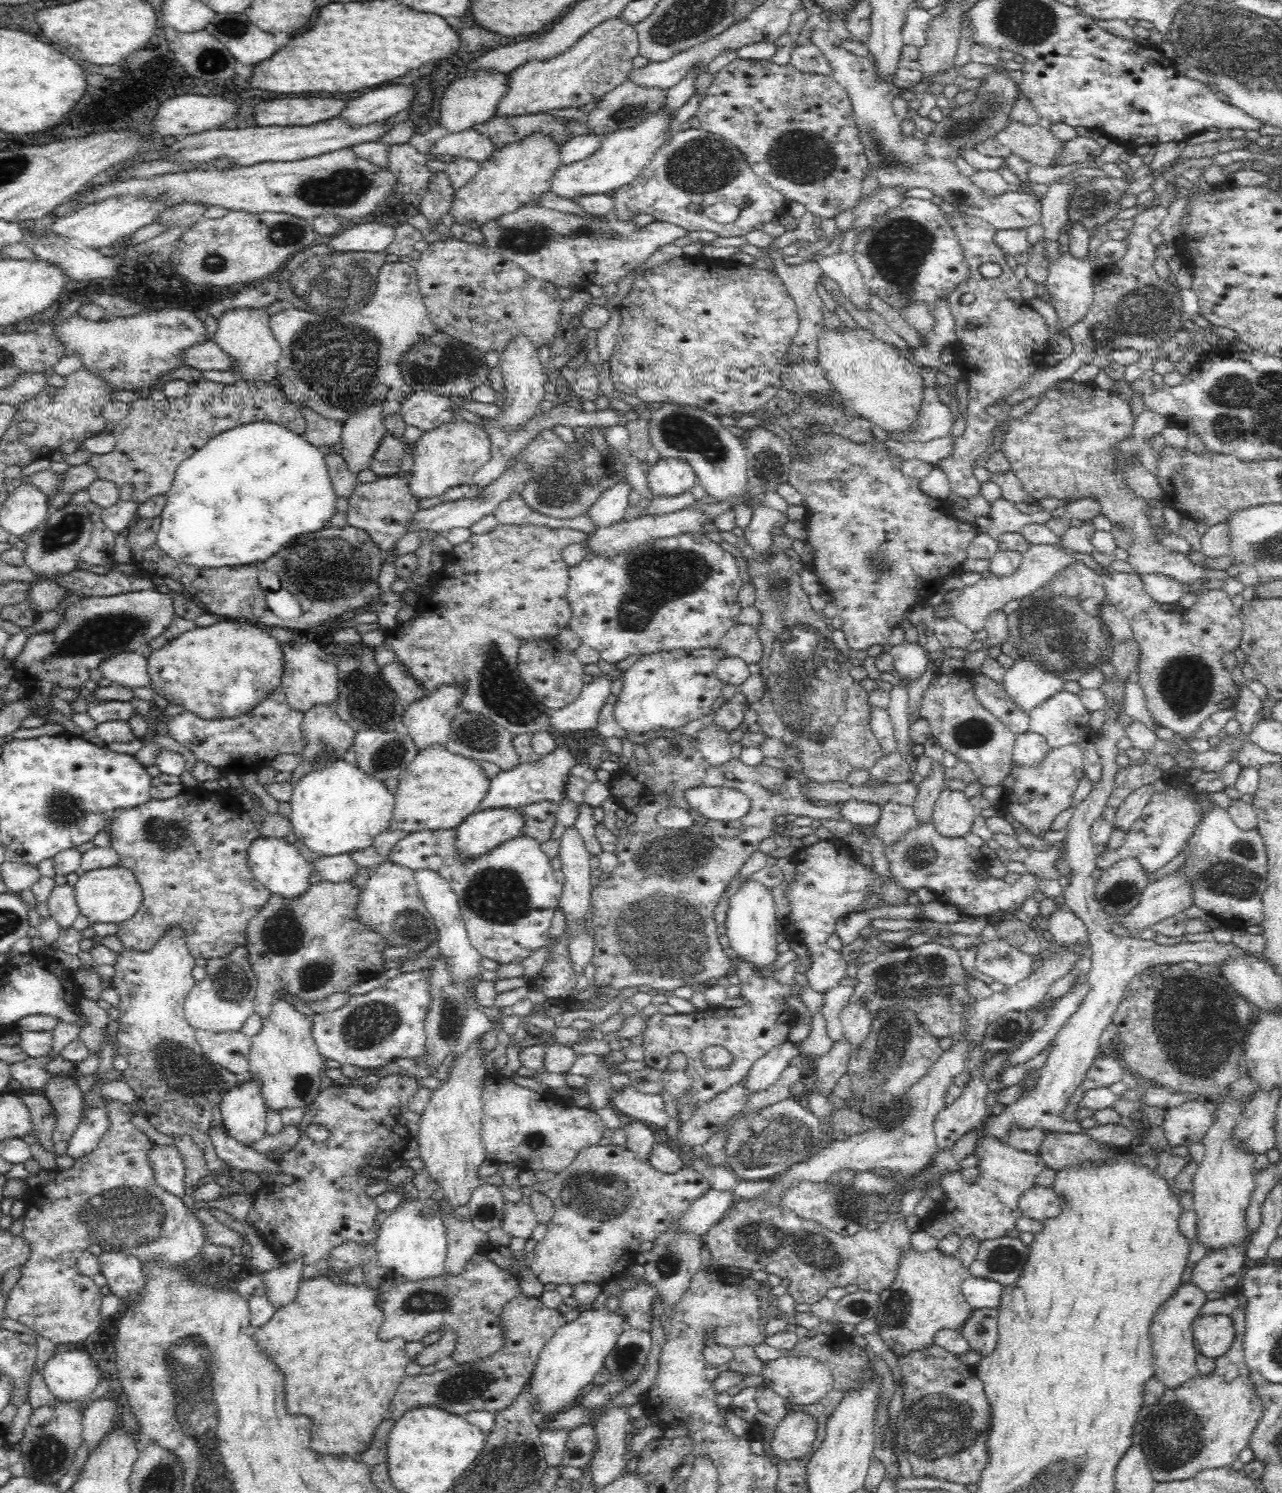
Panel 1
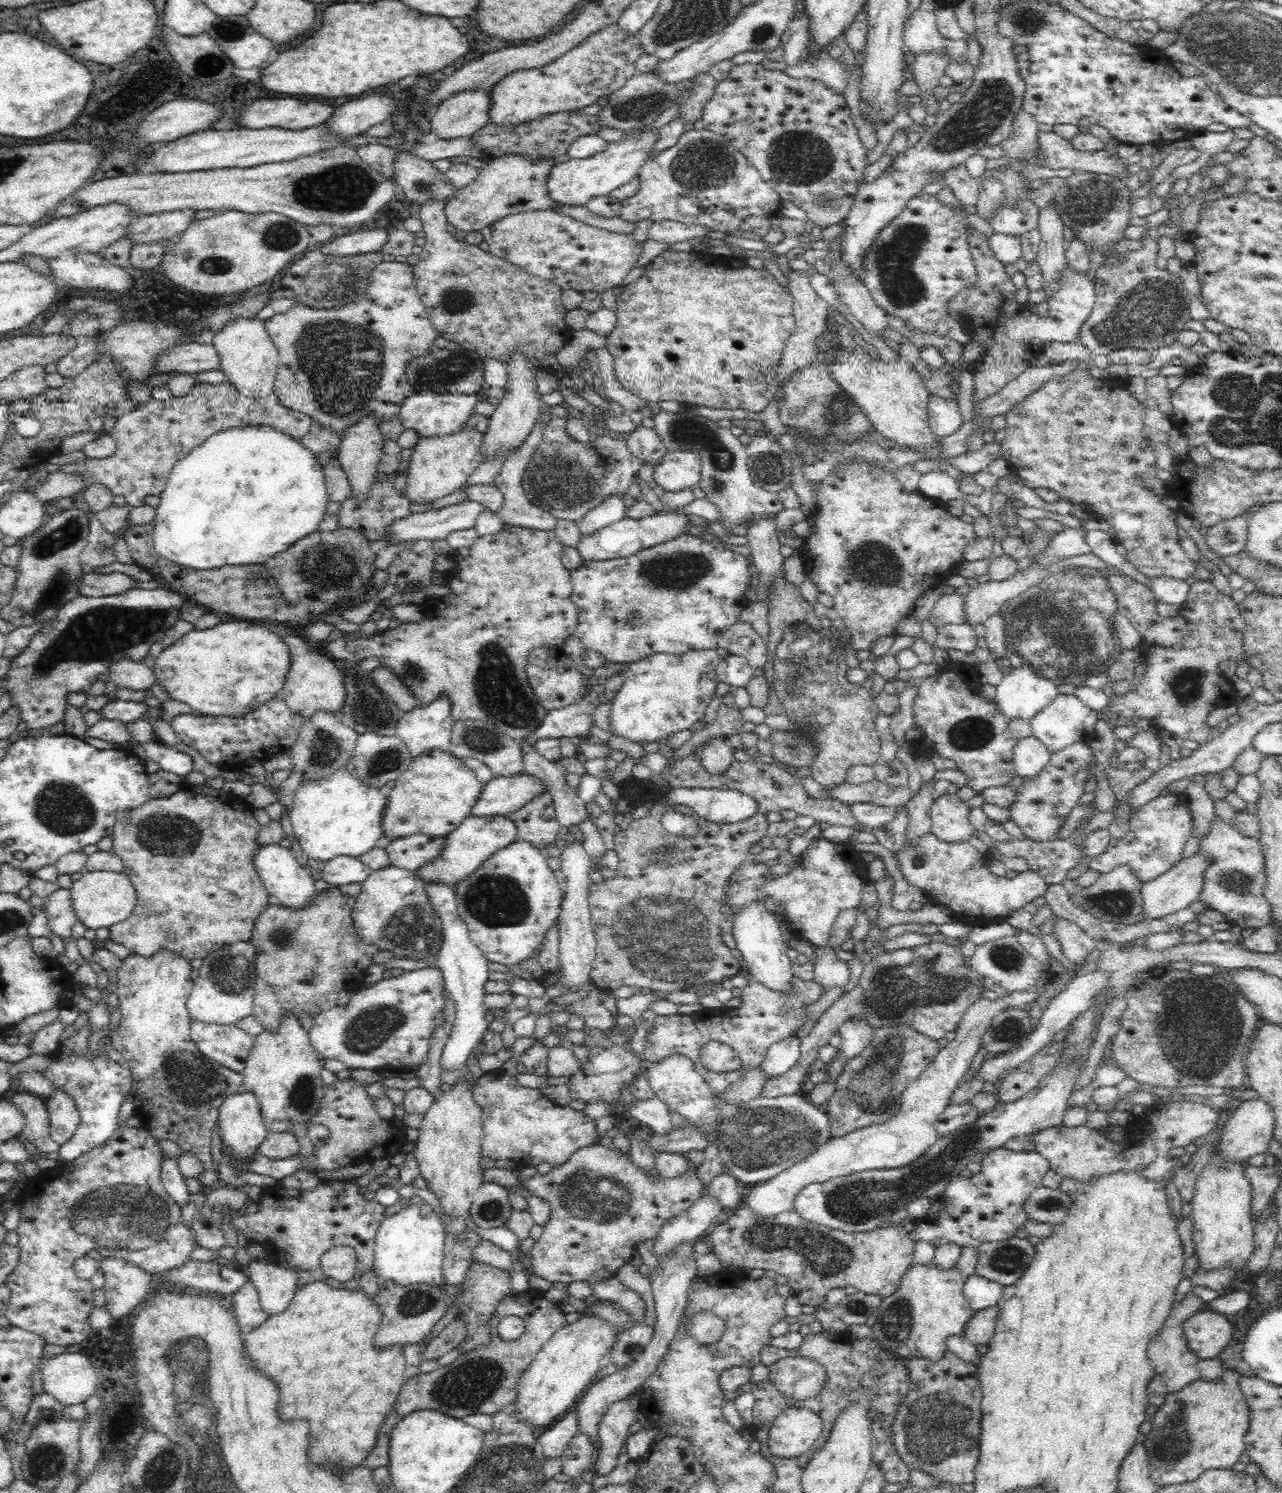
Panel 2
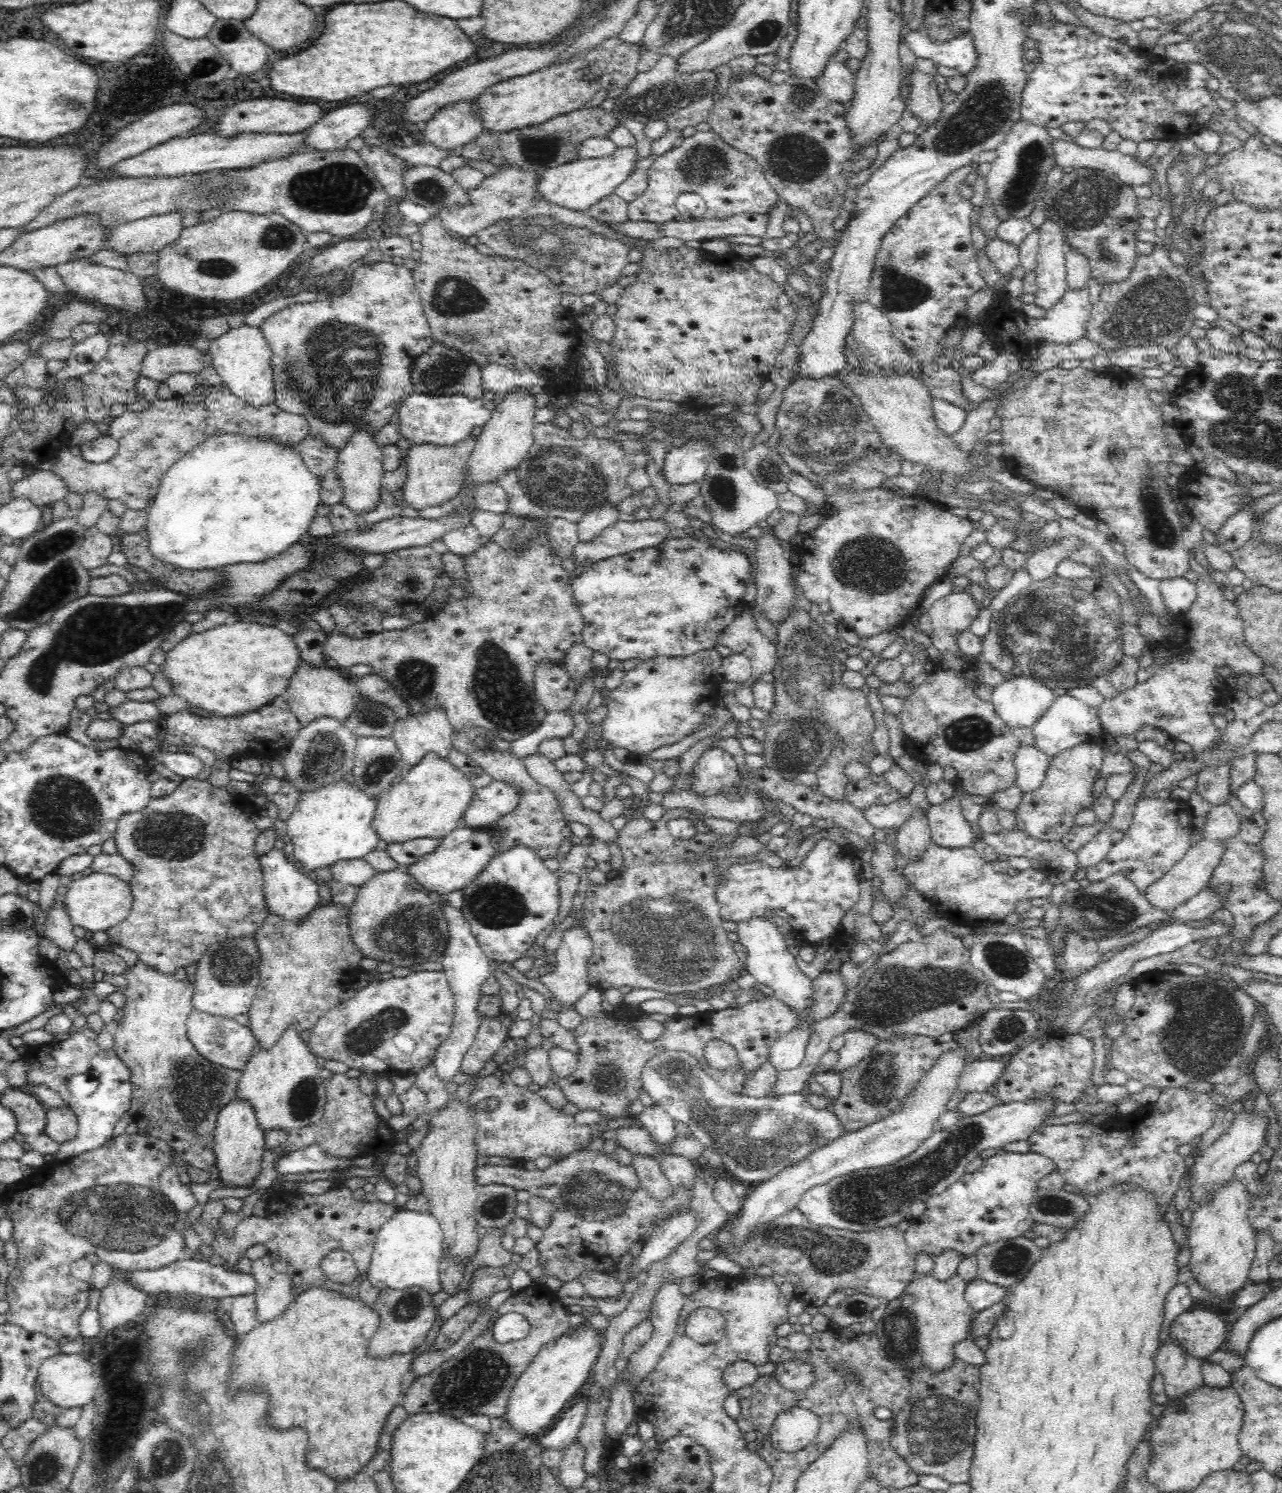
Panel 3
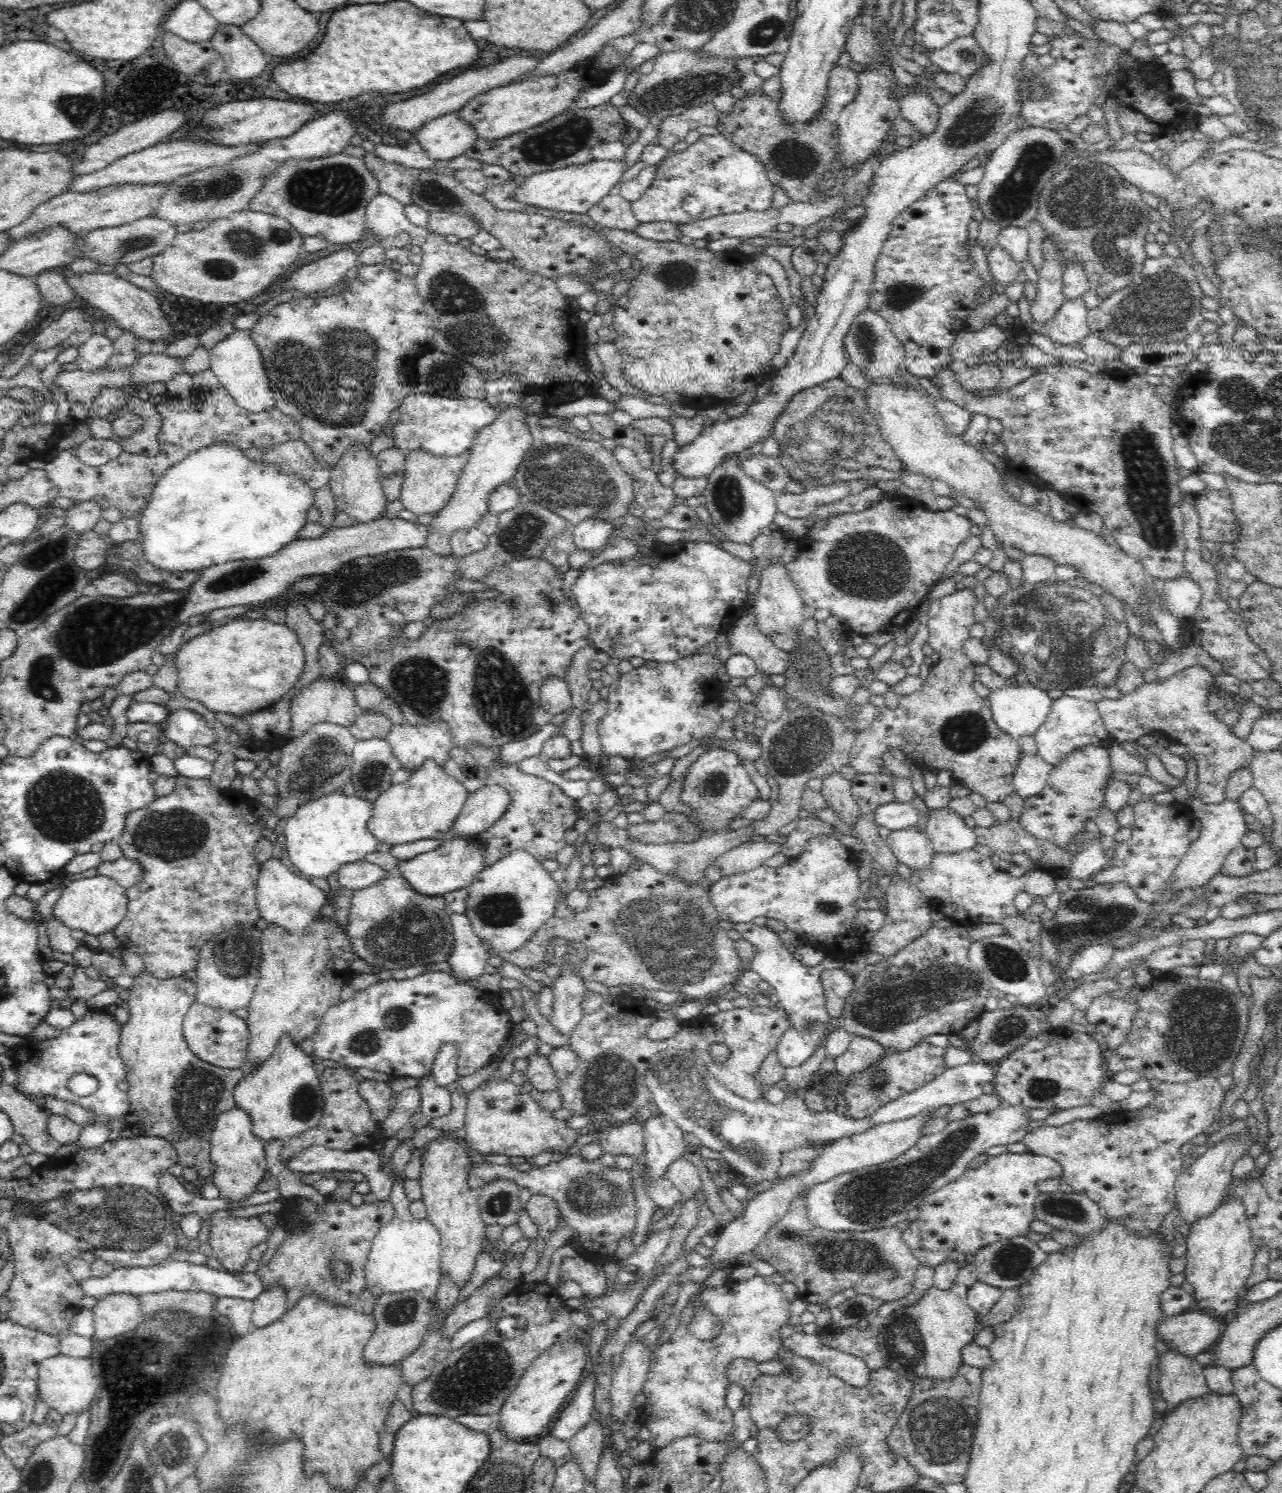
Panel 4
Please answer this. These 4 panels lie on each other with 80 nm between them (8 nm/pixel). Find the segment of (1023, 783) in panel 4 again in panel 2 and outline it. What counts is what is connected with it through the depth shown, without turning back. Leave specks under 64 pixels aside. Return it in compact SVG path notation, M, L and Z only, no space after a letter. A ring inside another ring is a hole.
M1036 736L1018 739L1013 748L1013 776L1018 776L1018 780L1034 778L1048 764L1050 754Z

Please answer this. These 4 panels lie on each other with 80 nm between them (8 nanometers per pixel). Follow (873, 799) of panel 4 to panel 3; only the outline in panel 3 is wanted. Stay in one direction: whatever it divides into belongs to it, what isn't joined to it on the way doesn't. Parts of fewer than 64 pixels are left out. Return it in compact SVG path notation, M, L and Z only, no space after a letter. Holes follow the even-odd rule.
M870 775L858 782L848 781L845 789L845 801L857 810L866 809L874 804L886 805L898 802L904 797L891 788L880 775Z

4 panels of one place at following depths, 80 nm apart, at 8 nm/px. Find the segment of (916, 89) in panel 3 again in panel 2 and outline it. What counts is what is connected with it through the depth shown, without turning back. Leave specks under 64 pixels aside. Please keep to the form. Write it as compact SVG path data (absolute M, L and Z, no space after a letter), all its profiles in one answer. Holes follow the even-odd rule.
M918 52L915 54L912 66L915 84L920 86L922 100L925 102L927 111L930 114L936 114L938 112L938 102L936 103L936 99L932 95L932 89L940 85L940 78L946 75L946 68L951 63L951 58L945 52Z

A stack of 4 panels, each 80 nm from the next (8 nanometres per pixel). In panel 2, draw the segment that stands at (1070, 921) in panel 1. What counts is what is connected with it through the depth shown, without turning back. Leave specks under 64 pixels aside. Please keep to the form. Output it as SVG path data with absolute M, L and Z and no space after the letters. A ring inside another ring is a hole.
M1056 916L1053 922L1053 935L1062 945L1064 956L1071 964L1080 964L1097 947L1097 942L1084 933L1080 926Z

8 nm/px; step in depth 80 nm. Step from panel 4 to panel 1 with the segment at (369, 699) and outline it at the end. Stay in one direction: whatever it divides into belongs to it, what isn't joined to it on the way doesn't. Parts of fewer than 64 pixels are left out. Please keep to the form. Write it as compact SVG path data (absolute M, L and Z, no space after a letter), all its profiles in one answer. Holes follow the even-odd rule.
M395 661L383 666L382 677L388 683L388 687L396 693L396 697L401 699L405 705L412 705L426 695L422 685L406 672L406 667L402 663Z

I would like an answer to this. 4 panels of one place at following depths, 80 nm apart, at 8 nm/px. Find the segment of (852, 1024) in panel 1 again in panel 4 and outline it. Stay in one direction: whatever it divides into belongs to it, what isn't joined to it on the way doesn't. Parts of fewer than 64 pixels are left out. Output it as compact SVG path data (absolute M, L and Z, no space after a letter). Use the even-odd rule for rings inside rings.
M853 1035L848 1048L835 1058L834 1073L843 1080L860 1074L866 1067L872 1066L884 1055L883 1048L875 1040Z

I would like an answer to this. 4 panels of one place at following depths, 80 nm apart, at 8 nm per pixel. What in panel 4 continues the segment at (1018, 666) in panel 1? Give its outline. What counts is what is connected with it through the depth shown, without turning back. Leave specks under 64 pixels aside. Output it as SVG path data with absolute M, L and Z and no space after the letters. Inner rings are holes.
M1029 681L992 691L988 700L999 731L1014 739L1034 735L1045 722L1053 700Z

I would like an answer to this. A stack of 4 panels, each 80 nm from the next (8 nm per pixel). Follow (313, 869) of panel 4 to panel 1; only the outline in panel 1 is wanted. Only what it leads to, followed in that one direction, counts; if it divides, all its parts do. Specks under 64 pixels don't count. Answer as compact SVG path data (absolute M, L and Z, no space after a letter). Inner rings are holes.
M342 757L315 767L294 784L289 802L291 829L318 854L334 856L368 848L390 824L395 797L382 780L366 774Z

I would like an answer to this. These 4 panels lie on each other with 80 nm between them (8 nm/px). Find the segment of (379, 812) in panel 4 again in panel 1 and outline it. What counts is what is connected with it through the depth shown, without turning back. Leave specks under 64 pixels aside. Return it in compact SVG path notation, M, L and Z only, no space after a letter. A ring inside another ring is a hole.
M432 744L418 751L410 766L397 778L399 784L394 794L395 807L388 828L412 833L422 830L440 830L440 828L441 830L456 829L468 815L477 810L490 790L491 784L491 777L485 773L480 761L454 754L441 744Z

